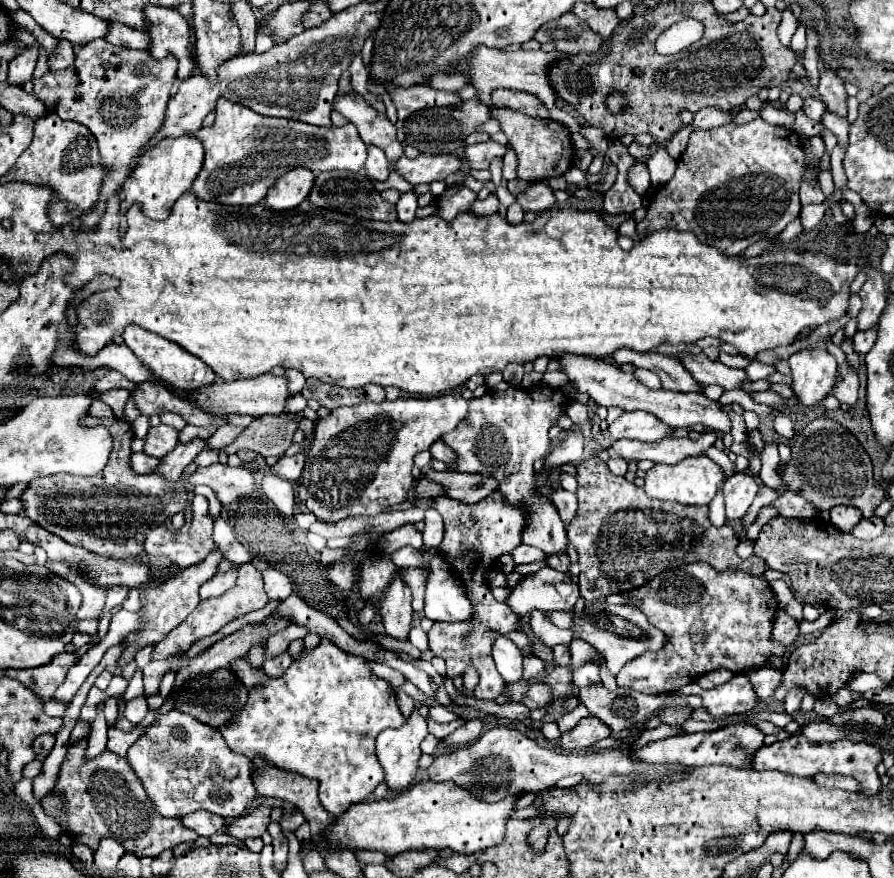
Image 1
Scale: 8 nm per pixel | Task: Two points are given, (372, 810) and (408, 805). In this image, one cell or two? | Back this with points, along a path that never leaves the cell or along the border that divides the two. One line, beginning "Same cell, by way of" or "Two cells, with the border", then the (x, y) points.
Same cell, by way of (390, 807)

